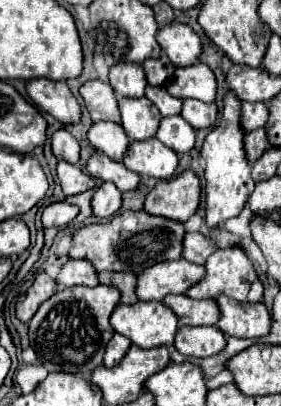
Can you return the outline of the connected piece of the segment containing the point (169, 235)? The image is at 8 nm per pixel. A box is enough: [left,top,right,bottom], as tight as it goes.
[69,212,185,274]

